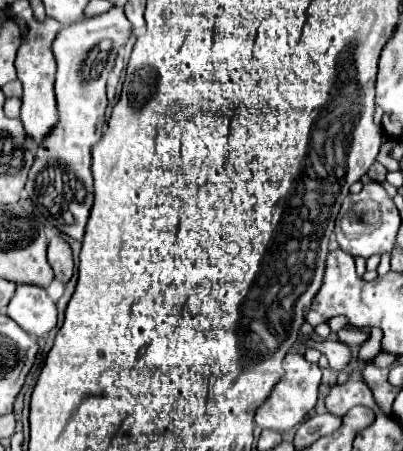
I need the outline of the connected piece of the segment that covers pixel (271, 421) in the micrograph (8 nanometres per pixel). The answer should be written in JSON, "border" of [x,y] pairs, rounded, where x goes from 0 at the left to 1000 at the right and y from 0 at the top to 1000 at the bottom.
{"border":[[[710,785],[705,820],[710,820],[705,838],[685,851],[685,860],[675,865],[665,887],[635,914],[635,940],[645,949],[665,949],[665,953],[685,953],[685,958],[720,953],[734,940],[744,940],[759,927],[759,918],[784,900],[789,856],[794,856],[794,816],[789,816],[789,807],[764,803],[744,785]]]}

